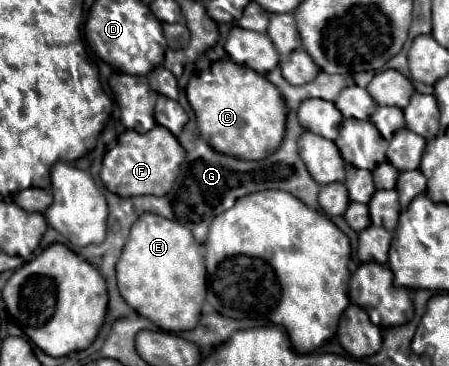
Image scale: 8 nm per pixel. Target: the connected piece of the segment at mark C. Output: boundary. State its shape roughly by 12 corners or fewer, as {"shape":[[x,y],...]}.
{"shape":[[214,61],[186,96],[200,137],[256,161],[286,127],[264,75]]}

